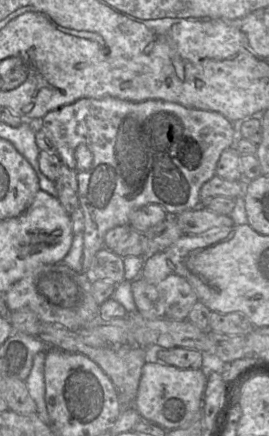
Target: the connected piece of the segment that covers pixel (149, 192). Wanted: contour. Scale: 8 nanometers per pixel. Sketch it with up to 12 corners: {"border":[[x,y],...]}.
{"border":[[81,98],[39,121],[77,167],[82,273],[136,209],[201,204],[223,114]]}

